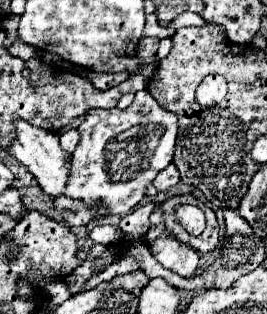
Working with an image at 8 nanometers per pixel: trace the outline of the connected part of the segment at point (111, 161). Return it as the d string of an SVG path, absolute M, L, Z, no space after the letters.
M139 91L135 101L127 109L89 109L83 115L77 131L81 133L81 141L71 155L73 173L69 177L69 185L65 187L65 195L73 199L81 199L87 205L103 203L111 213L119 209L133 209L145 197L147 185L157 177L173 161L173 147L177 139L177 115L161 109L161 105L149 95L149 91Z

